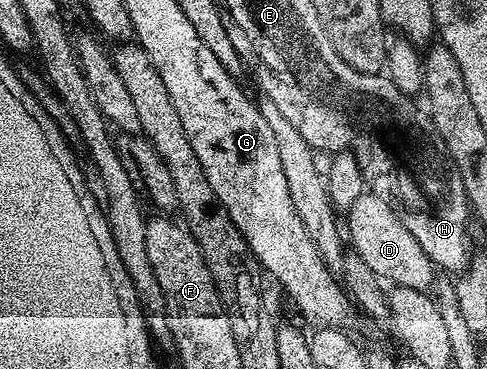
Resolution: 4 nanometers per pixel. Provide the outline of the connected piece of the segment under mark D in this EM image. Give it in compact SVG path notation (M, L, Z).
M362 192L355 204L347 211L347 228L351 238L352 249L359 252L359 256L366 260L367 266L382 281L395 286L413 288L419 292L428 291L435 282L433 272L435 266L431 259L423 252L415 236L402 222L396 209L381 196Z

